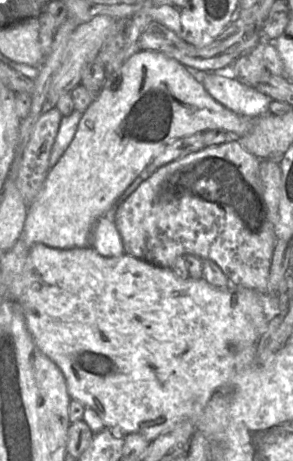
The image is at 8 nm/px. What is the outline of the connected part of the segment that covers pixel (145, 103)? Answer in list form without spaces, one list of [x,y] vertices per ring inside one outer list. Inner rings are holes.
[[[141,49],[123,63],[117,73],[117,76],[106,77],[96,99],[82,114],[76,133],[70,145],[58,162],[50,169],[43,188],[37,198],[28,206],[21,240],[29,249],[38,243],[57,249],[90,247],[92,241],[92,231],[97,220],[112,207],[115,201],[128,188],[128,186],[140,176],[142,171],[151,162],[151,160],[167,145],[180,138],[184,138],[196,133],[203,133],[206,130],[221,129],[224,131],[229,131],[235,136],[242,137],[252,129],[254,117],[238,115],[224,107],[208,93],[201,83],[197,82],[193,78],[189,69],[190,68],[184,67],[178,61],[162,53]]]

